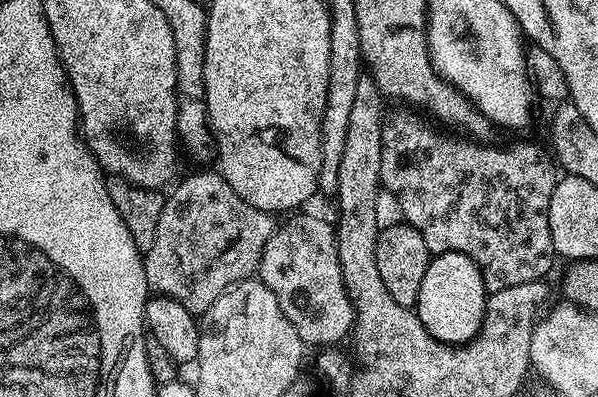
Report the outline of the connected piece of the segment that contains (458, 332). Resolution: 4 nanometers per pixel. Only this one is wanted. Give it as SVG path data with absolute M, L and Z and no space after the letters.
M446 252L429 261L414 309L430 336L443 342L463 344L480 333L485 297L484 277L474 260L470 260L470 256L462 256L462 252Z

